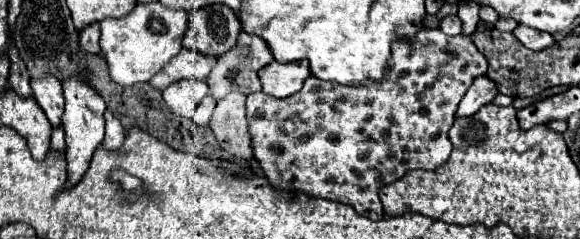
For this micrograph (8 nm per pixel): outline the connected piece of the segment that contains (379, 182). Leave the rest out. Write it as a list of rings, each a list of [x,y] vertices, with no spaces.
[[[420,30],[414,38],[410,38],[410,42],[394,42],[386,82],[342,86],[310,76],[302,90],[290,98],[278,100],[264,92],[250,94],[246,98],[246,108],[254,156],[276,190],[336,200],[352,206],[360,216],[374,222],[382,220],[384,212],[378,190],[396,182],[408,170],[434,170],[448,160],[452,152],[448,130],[454,124],[454,112],[474,78],[484,76],[486,70],[488,62],[478,52],[470,36],[446,36],[440,30]]]

